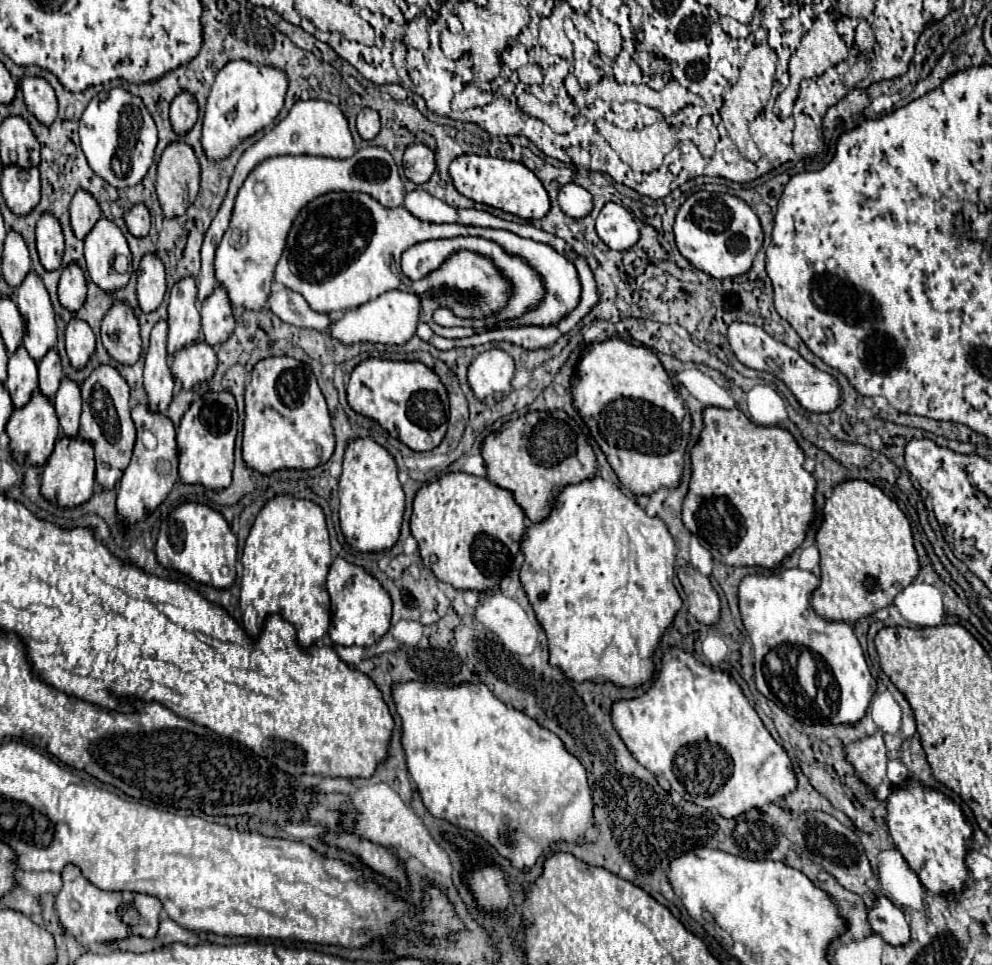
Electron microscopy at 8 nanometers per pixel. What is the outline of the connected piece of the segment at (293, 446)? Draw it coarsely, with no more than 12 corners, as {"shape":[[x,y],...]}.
{"shape":[[265,358],[245,390],[243,460],[311,470],[335,448],[307,364]]}

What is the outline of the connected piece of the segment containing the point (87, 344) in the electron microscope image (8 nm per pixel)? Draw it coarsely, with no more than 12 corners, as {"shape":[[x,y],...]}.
{"shape":[[73,318],[67,326],[67,356],[81,370],[95,352],[93,330]]}

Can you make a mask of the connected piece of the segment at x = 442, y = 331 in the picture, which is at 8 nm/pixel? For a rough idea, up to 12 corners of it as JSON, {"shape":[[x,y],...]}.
{"shape":[[425,320],[435,334],[443,338],[465,338],[475,334],[473,328],[441,328]]}

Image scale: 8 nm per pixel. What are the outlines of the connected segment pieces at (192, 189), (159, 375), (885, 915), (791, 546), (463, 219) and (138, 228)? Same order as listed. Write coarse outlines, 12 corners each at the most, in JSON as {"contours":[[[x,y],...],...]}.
{"contours":[[[185,142],[157,162],[165,218],[181,216],[199,190],[199,162]],[[167,322],[151,332],[143,390],[151,412],[165,414],[173,398]],[[889,898],[869,908],[875,934],[893,946],[909,942],[909,924]],[[709,406],[683,524],[775,568],[815,520],[791,432]],[[457,210],[459,224],[499,228],[497,216],[479,210]],[[145,204],[127,212],[125,224],[133,236],[149,234],[149,210]]]}

